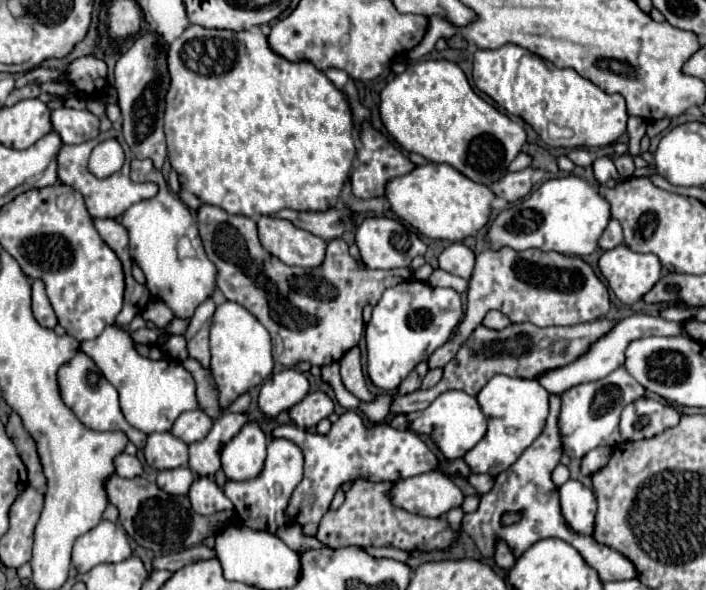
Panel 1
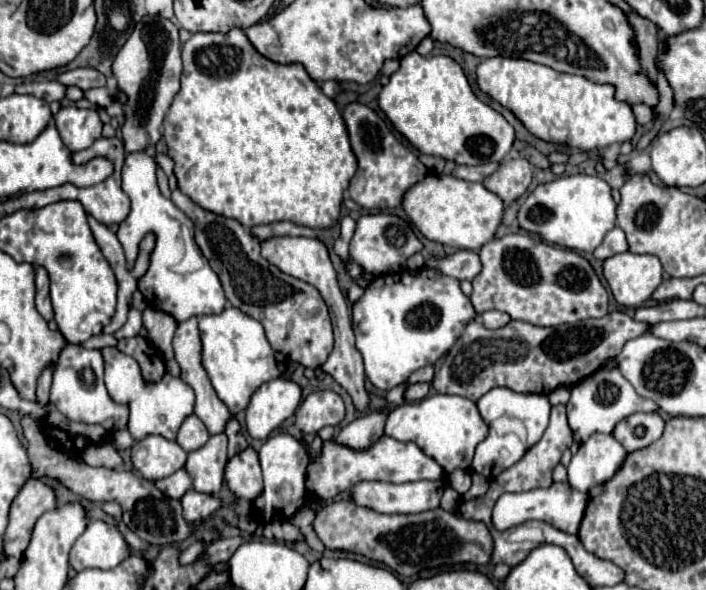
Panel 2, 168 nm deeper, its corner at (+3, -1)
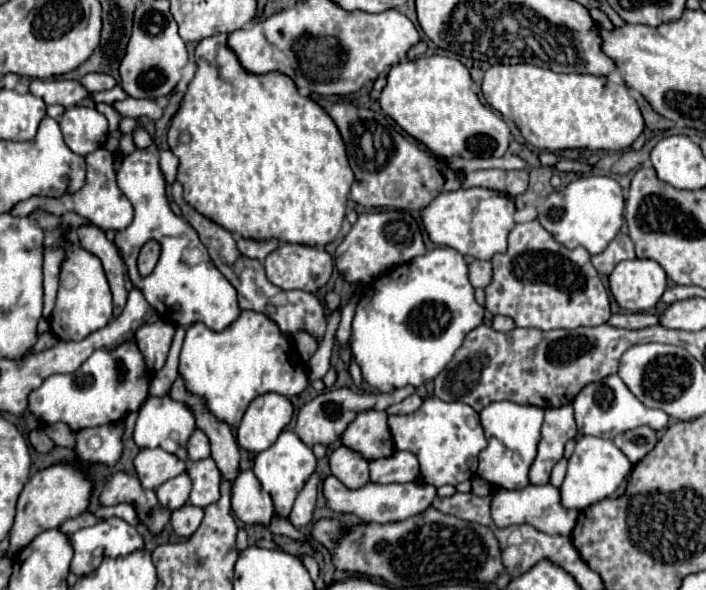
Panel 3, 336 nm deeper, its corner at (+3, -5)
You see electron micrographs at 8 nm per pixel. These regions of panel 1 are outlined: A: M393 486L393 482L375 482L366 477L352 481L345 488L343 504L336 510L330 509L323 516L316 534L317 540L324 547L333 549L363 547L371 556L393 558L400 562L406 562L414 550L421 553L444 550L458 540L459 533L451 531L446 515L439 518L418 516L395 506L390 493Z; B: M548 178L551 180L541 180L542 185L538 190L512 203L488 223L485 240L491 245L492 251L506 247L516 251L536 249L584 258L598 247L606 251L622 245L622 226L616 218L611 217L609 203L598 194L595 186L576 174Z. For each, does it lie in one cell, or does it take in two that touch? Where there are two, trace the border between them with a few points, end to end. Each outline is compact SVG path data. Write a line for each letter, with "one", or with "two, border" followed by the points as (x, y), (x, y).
A: two, border (364, 549), (367, 546), (393, 546), (410, 553)
B: two, border (611, 217), (597, 240), (598, 246)

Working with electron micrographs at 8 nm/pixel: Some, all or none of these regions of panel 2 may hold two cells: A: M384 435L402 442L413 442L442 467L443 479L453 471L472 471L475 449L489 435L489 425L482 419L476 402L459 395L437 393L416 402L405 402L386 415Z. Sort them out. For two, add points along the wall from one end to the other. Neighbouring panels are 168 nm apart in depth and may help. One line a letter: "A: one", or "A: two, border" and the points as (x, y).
A: one

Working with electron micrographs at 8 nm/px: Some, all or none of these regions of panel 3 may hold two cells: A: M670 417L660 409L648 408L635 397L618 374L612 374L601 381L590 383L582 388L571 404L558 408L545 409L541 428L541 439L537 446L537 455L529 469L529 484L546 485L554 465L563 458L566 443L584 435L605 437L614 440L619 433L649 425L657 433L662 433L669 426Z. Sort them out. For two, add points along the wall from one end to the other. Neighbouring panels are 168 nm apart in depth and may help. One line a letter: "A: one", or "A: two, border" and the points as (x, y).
A: two, border (571, 404), (574, 420), (578, 436)

